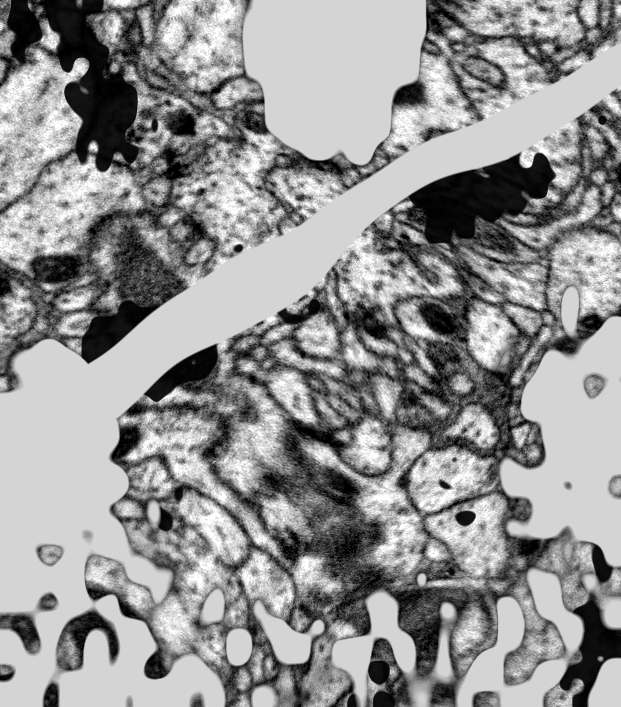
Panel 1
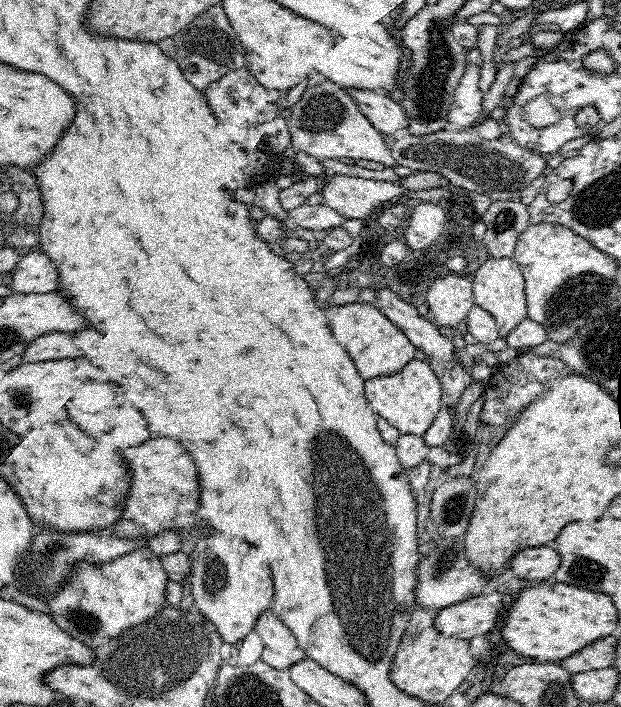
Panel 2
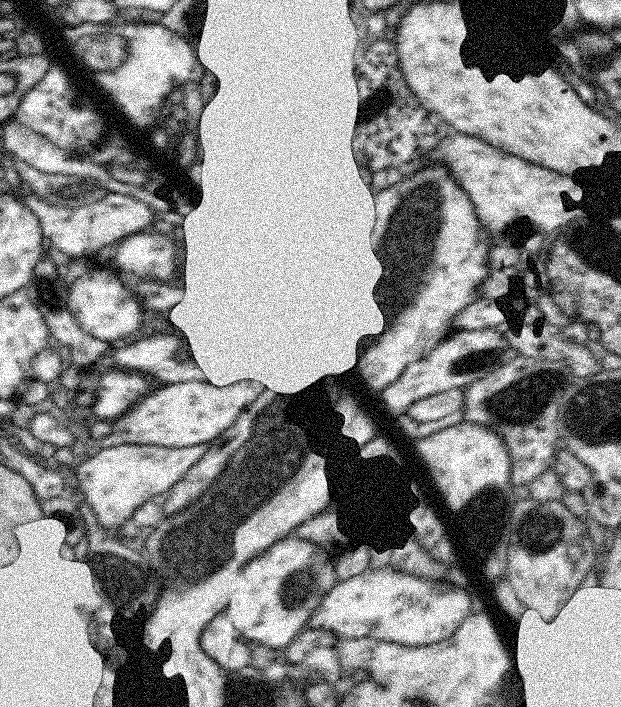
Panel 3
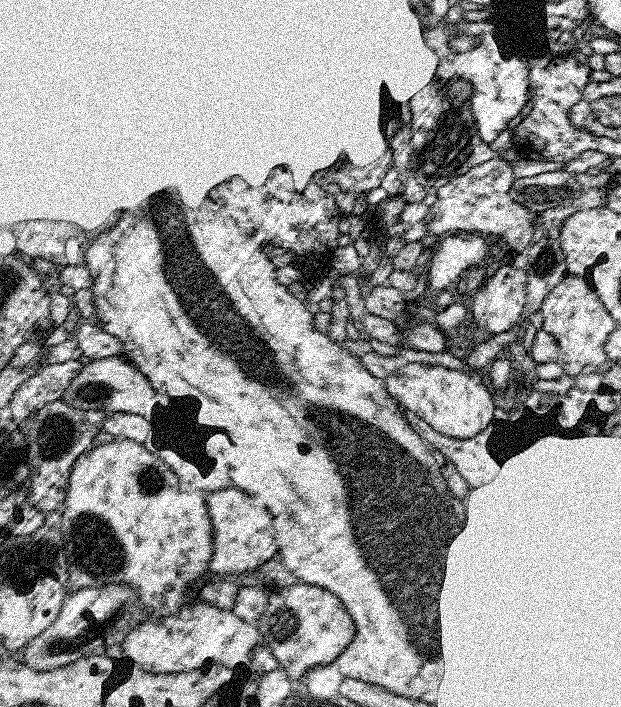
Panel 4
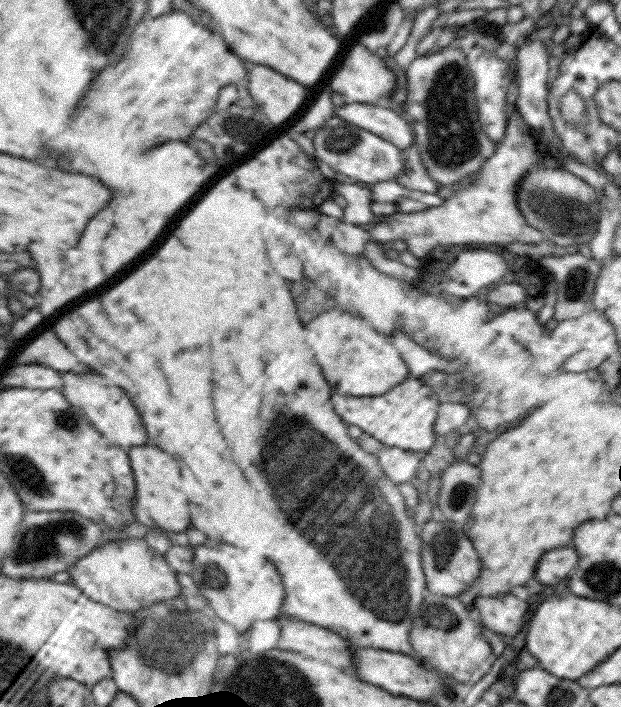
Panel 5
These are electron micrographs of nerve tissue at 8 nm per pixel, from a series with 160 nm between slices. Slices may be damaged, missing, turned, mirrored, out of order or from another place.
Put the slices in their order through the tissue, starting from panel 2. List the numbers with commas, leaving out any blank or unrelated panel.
2, 5, 4, 3, 1

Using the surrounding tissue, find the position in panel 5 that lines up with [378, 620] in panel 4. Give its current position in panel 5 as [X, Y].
[322, 574]

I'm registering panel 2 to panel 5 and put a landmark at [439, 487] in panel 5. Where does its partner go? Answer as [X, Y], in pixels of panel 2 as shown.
[439, 493]

